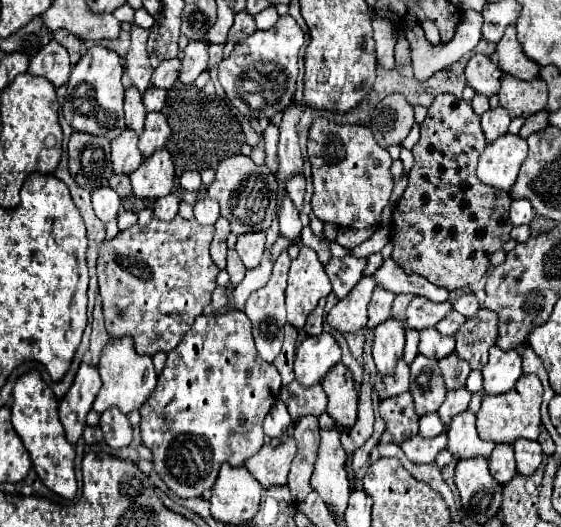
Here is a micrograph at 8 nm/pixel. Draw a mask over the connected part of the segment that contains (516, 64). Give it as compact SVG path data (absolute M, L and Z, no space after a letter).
M509 25L505 29L505 35L501 37L501 43L497 43L495 53L497 53L497 63L505 73L515 75L517 79L523 81L535 79L539 75L539 65L529 61L527 55L523 55L523 49L515 35L515 25Z

